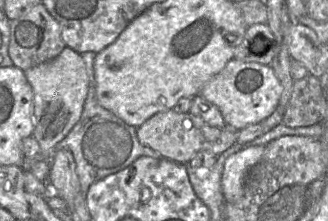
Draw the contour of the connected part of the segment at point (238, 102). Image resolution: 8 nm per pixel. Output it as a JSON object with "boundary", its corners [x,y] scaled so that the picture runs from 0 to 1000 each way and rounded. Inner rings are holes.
{"boundary":[[[704,267],[616,394],[604,430],[671,498],[695,584],[729,593],[802,552],[838,502],[857,434],[857,385],[823,294]]]}

